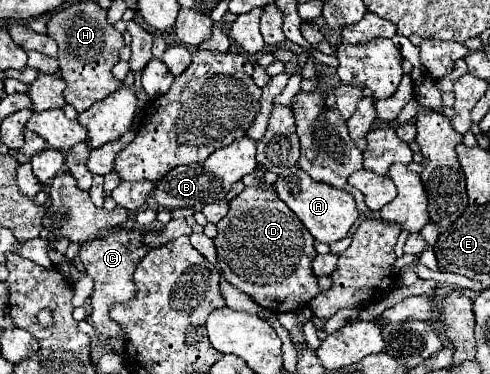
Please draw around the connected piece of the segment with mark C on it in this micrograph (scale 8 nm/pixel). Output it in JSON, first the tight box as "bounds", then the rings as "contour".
{"bounds":[78,230,148,342],"contour":[[[132,230],[114,232],[106,238],[92,240],[80,248],[78,258],[84,264],[86,274],[94,280],[94,292],[90,296],[92,298],[92,322],[94,322],[96,330],[102,332],[106,338],[120,338],[122,342],[126,340],[124,328],[118,326],[118,322],[114,322],[110,318],[110,310],[114,304],[128,302],[136,296],[136,284],[132,280],[132,274],[146,252],[148,252],[148,248],[140,244],[140,232],[132,232]]]}

